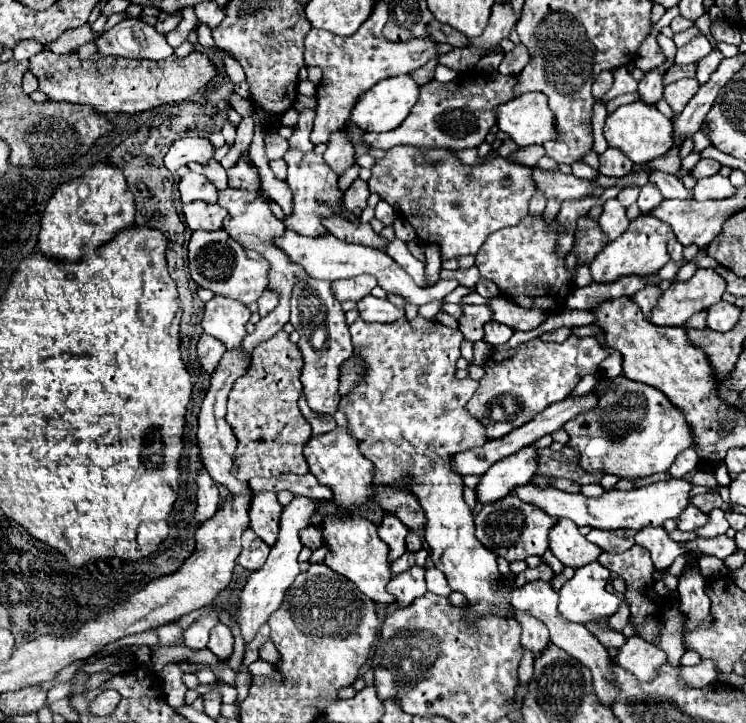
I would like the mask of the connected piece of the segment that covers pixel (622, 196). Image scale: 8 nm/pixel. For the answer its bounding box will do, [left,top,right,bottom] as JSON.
[617,187,639,207]

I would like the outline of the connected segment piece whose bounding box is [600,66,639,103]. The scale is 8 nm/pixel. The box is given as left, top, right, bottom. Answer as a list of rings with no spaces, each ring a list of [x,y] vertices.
[[[619,67],[613,71],[614,82],[612,88],[602,97],[600,101],[607,103],[611,99],[625,93],[635,92],[639,81],[635,80],[626,67]]]

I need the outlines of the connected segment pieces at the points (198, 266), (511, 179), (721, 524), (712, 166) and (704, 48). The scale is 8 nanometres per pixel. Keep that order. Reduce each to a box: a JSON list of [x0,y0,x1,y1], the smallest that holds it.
[[189,229,269,305],[367,147,535,259],[696,509,729,538],[693,159,723,179],[674,34,712,64]]

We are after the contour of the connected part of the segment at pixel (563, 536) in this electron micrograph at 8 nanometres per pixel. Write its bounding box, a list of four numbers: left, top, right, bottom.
[549,519,601,569]

